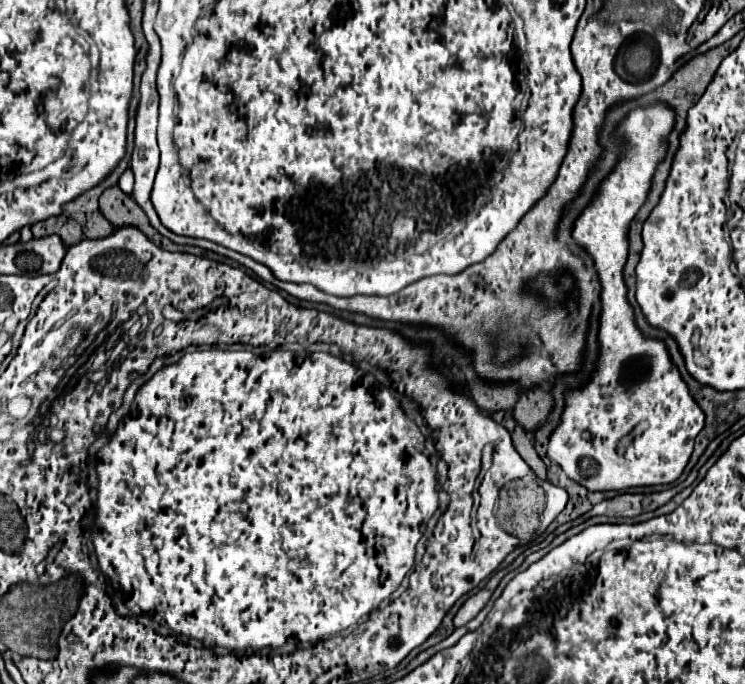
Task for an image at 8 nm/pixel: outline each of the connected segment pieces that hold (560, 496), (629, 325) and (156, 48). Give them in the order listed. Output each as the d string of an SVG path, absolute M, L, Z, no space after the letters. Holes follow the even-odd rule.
M538 478L538 486L542 486L542 498L546 498L546 506L542 506L542 514L546 518L546 526L550 526L556 520L556 516L564 510L566 502L568 502L568 492L560 490L540 478Z
M652 104L648 108L636 108L626 116L618 134L624 138L624 154L618 162L616 170L602 182L594 202L584 210L584 214L576 220L572 236L578 244L582 244L594 258L596 270L602 282L602 316L600 316L600 360L596 372L582 390L572 390L566 394L566 410L562 414L562 424L554 430L548 442L548 456L560 464L566 476L588 490L626 490L636 486L658 486L658 484L672 484L680 478L682 470L686 468L694 438L704 426L704 414L700 406L690 398L688 386L680 378L680 372L670 362L670 356L660 340L646 340L634 322L634 310L626 300L626 284L624 284L624 264L628 258L628 240L626 232L646 200L650 190L650 180L658 162L662 162L666 154L666 136L674 126L674 112L666 104ZM640 422L648 422L644 434L626 440L632 430Z
M144 10L144 18L142 18L142 30L144 36L148 40L148 56L146 56L146 74L156 74L158 66L160 66L160 38L156 36L152 22L154 22L156 14L150 14L150 10Z

